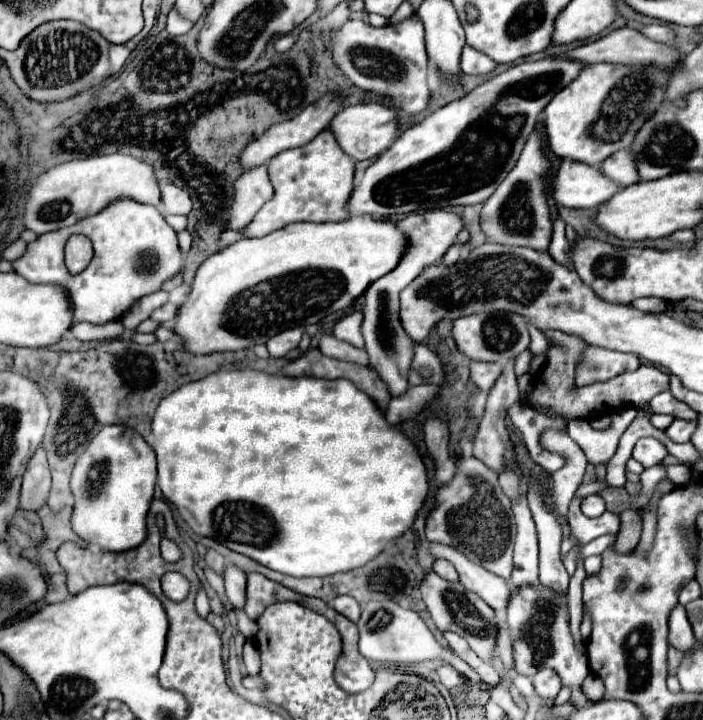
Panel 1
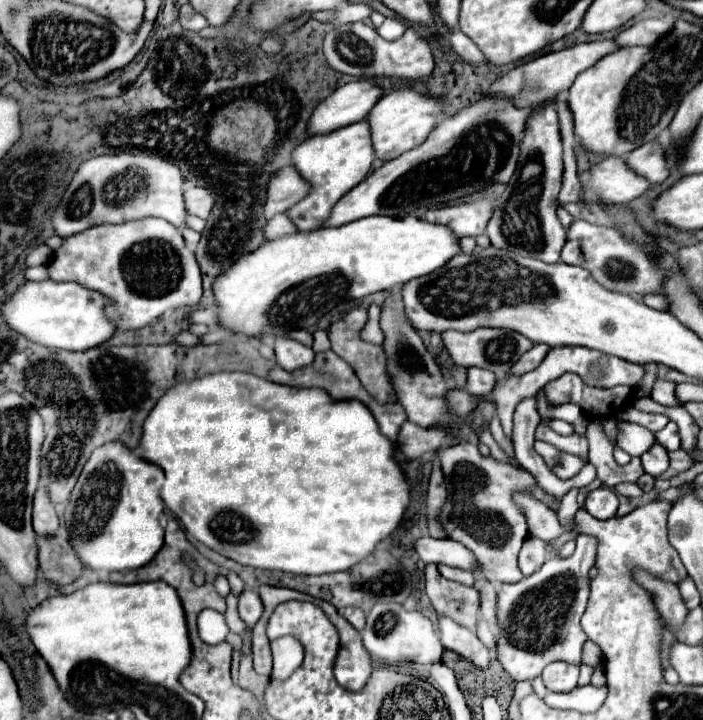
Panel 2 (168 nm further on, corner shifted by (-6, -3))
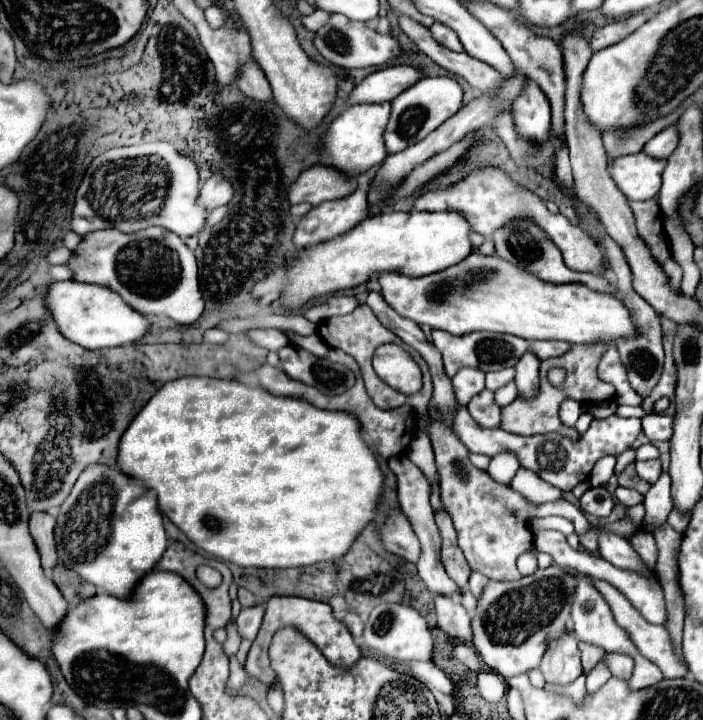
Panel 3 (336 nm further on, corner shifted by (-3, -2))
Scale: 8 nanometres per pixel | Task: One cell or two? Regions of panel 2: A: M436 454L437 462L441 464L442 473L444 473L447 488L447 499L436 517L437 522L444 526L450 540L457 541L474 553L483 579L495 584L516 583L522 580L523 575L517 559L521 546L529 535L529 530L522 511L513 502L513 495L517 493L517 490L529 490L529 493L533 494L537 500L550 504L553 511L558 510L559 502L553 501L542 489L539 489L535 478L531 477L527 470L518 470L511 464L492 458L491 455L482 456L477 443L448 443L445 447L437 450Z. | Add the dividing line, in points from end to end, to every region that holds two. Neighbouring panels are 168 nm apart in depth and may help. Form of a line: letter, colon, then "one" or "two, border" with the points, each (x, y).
A: one

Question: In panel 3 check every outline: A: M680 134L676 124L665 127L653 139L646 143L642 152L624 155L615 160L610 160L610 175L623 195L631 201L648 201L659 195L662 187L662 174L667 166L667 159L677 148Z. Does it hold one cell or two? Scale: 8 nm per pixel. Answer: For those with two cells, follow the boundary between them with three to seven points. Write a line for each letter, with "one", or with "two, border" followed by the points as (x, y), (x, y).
A: two, border (642, 152), (644, 151), (656, 158), (664, 158), (666, 160)

